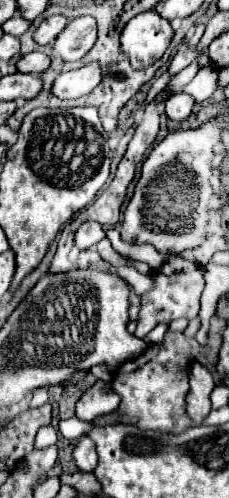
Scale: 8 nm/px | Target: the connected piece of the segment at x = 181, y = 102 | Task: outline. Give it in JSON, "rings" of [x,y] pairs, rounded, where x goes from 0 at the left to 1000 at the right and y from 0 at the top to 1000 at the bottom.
{"rings":[[[769,185],[760,193],[742,193],[725,201],[725,233],[760,245],[795,245],[830,233],[838,225],[838,213],[847,213],[847,197],[803,189],[803,185]]]}

